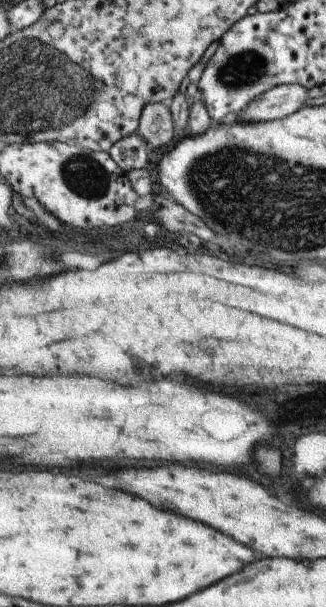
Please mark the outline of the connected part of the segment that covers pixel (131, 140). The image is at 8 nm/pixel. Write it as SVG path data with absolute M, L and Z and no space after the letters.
M130 134L114 142L107 153L114 164L127 173L134 169L145 168L149 150L150 148L137 134Z

